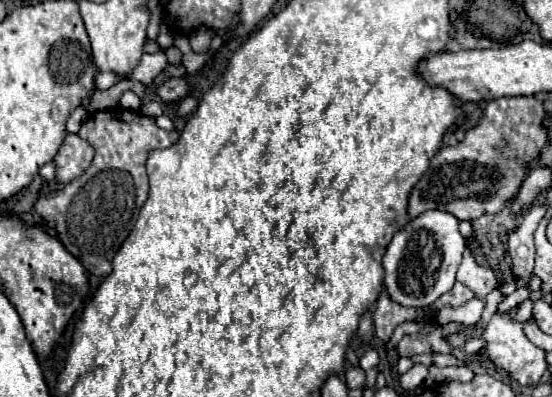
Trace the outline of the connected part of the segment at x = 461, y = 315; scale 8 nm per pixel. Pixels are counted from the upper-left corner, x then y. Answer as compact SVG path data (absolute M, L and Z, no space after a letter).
M473 297L473 299L471 299L465 307L461 307L461 309L441 309L439 315L437 315L437 321L439 321L441 325L451 323L451 321L459 321L459 323L465 323L465 325L473 325L473 323L479 321L483 307L485 307L485 299Z

